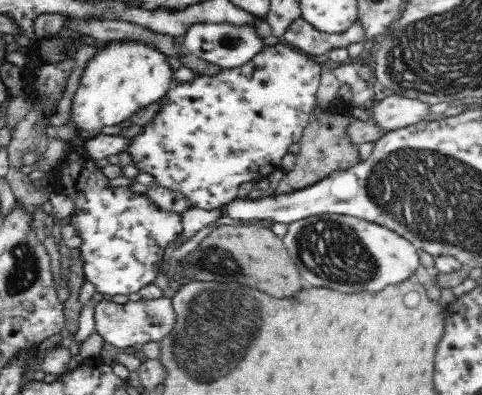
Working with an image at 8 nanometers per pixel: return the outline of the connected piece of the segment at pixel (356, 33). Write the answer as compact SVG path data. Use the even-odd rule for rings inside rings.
M296 18L285 29L281 39L285 45L292 47L308 57L324 55L332 49L346 48L363 38L363 29L356 21L350 29L340 34L328 34L314 29L304 18Z

